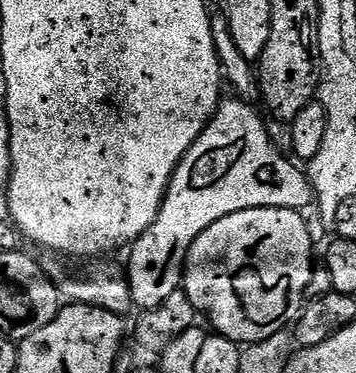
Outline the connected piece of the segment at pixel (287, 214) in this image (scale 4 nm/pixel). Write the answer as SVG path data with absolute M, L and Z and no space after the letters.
M289 205L280 207L255 207L254 209L244 209L240 213L232 213L220 221L216 221L196 241L190 246L190 251L186 255L186 266L184 268L184 290L191 303L198 313L210 318L213 330L217 334L231 339L233 343L245 345L248 343L259 343L265 339L270 339L274 335L282 335L285 327L289 328L297 320L304 307L304 300L307 298L306 290L310 287L310 278L314 275L314 243L310 240L310 227L302 220L304 217L301 210L294 210Z

